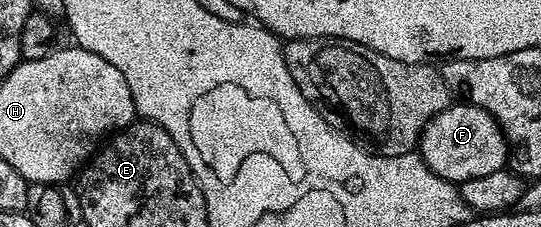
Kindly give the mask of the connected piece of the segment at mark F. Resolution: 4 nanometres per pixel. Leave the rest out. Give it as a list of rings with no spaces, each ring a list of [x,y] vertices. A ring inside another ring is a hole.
[[[451,103],[439,111],[439,115],[427,123],[419,142],[421,158],[429,170],[454,183],[479,179],[479,175],[491,175],[491,171],[506,168],[511,152],[505,132],[491,114],[478,105],[461,104]]]

